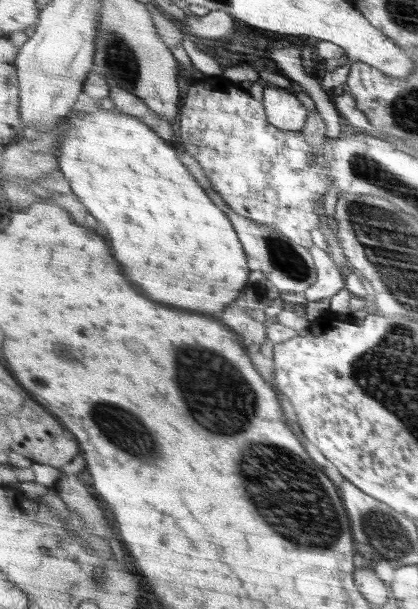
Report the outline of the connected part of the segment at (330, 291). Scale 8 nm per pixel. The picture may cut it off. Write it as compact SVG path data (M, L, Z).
M317 245L309 249L311 254L315 254L315 260L319 266L319 282L302 296L307 296L311 302L321 302L326 298L333 298L346 288L346 276L341 272L341 266L337 266L333 257L326 250Z

